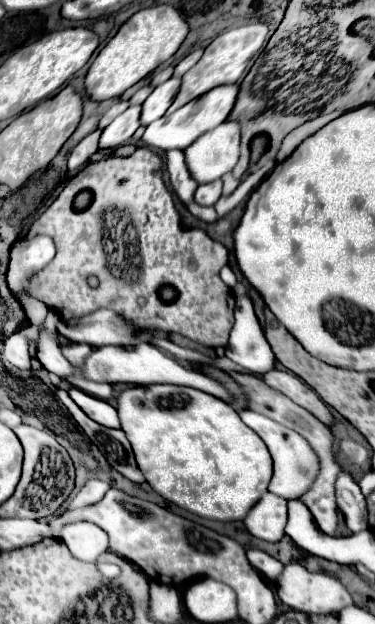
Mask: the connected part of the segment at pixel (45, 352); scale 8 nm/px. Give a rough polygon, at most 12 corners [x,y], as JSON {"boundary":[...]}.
{"boundary":[[40,328],[36,358],[60,378],[72,374],[58,336]]}

